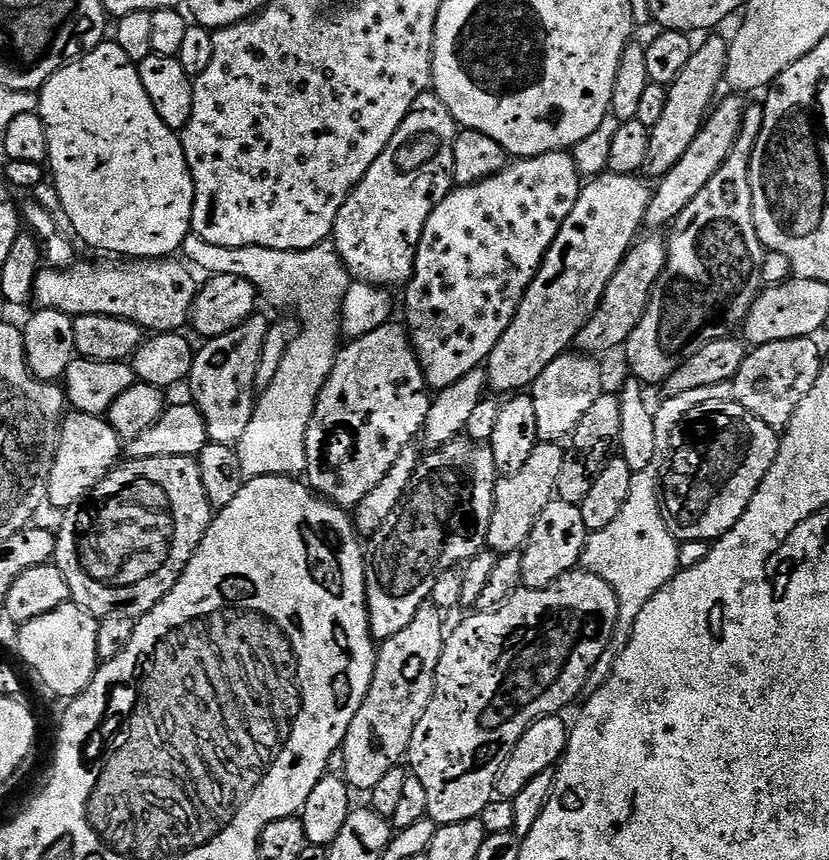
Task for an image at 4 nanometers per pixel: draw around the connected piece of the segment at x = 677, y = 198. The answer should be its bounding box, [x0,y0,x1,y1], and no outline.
[645,94,746,230]

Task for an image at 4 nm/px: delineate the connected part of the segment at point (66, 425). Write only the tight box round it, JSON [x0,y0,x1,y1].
[48,410,122,510]

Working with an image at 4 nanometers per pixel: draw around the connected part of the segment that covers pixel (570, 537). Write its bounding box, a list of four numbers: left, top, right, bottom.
[521,498,589,588]

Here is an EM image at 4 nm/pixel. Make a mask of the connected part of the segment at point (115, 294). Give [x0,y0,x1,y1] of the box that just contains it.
[34,258,198,334]

